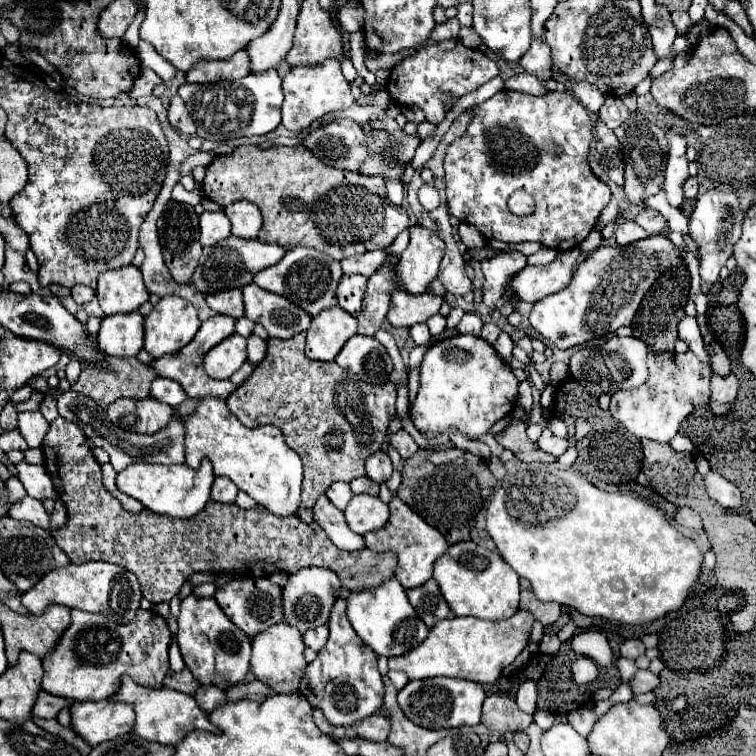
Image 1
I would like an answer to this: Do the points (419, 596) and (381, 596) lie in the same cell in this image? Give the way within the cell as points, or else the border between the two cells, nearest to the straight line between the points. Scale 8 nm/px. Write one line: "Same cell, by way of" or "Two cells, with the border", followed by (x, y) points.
Two cells, with the border (406, 590), (409, 602), (412, 604), (412, 607), (416, 610), (418, 617), (422, 619), (422, 621), (430, 628)

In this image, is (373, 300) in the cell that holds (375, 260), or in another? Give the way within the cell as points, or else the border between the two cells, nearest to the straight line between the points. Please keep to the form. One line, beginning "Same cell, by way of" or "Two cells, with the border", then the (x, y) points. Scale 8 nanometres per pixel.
Two cells, with the border (368, 278), (387, 266), (391, 270), (391, 280), (394, 282), (395, 288)

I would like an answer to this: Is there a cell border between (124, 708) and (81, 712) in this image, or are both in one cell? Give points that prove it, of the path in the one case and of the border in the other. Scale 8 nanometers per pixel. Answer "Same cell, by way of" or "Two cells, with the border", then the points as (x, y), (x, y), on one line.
Same cell, by way of (112, 721), (94, 710)

